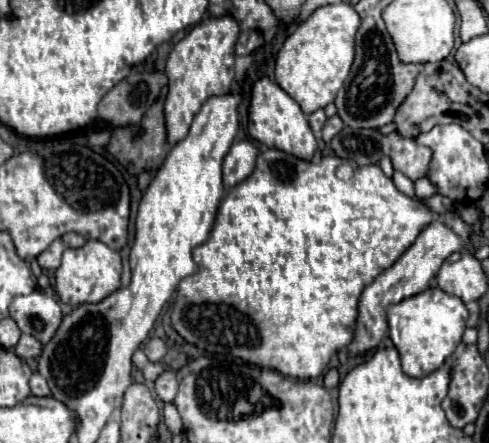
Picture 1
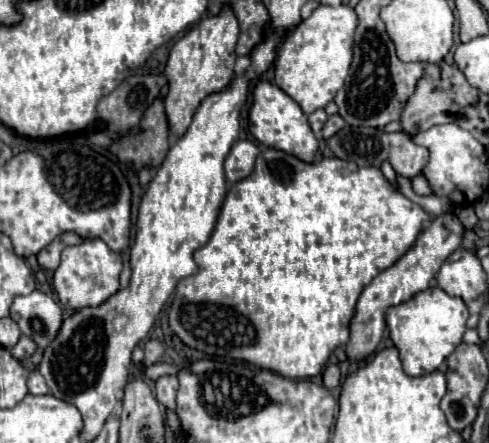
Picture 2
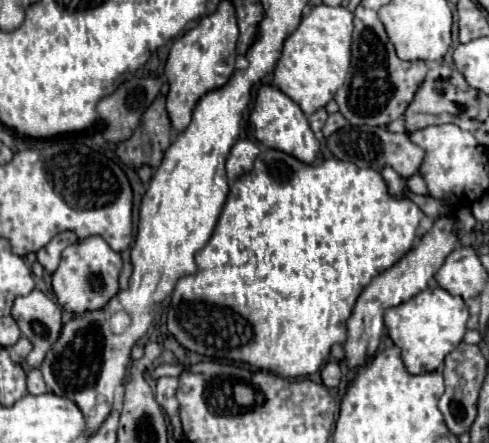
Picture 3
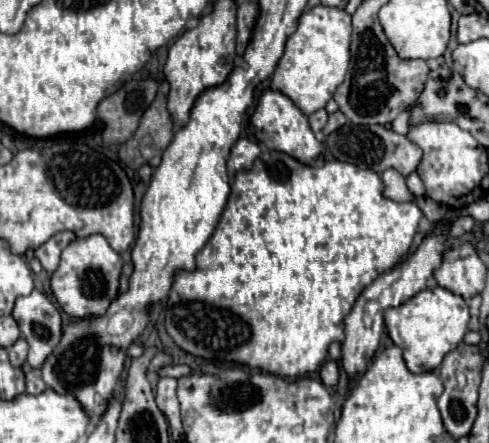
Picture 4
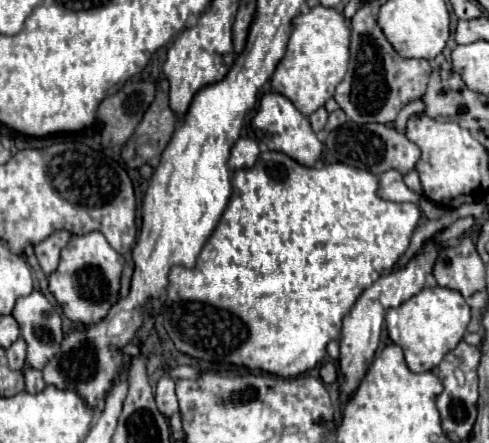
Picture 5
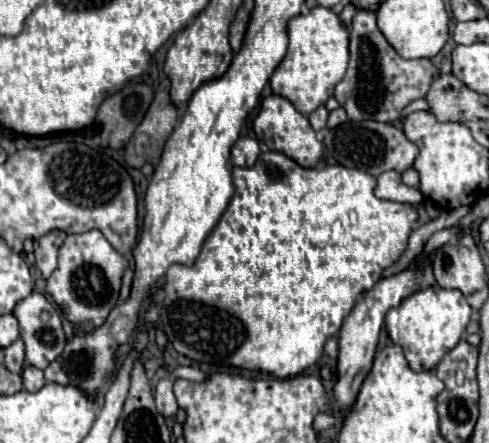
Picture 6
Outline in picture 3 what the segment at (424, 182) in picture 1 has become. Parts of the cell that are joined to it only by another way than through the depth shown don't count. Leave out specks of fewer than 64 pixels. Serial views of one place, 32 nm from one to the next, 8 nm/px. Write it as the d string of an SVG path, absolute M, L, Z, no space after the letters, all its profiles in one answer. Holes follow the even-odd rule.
M414 174L414 176L410 176L410 178L406 180L406 184L408 184L408 188L410 188L414 194L428 194L428 188L426 188L426 184L424 184L424 178L422 178L420 174Z

